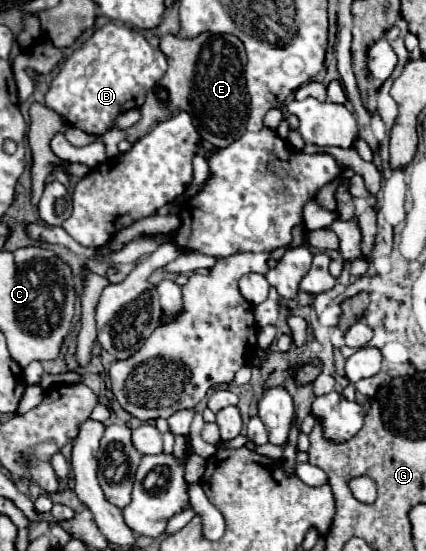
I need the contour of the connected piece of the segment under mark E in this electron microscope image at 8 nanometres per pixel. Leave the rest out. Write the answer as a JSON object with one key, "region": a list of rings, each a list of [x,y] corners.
{"region":[[[203,32],[195,38],[179,38],[173,34],[165,34],[159,42],[159,48],[167,56],[169,68],[161,82],[147,94],[145,104],[139,108],[141,120],[131,130],[117,130],[111,128],[103,136],[89,136],[77,128],[69,128],[65,132],[69,144],[73,146],[87,146],[89,142],[103,140],[107,146],[107,158],[119,156],[119,140],[137,142],[143,138],[149,128],[155,128],[159,122],[169,120],[177,112],[189,112],[193,118],[195,128],[199,130],[201,138],[211,142],[217,148],[227,148],[239,136],[245,134],[247,118],[249,118],[249,98],[245,86],[245,48],[237,36],[231,34],[211,34]]]}

